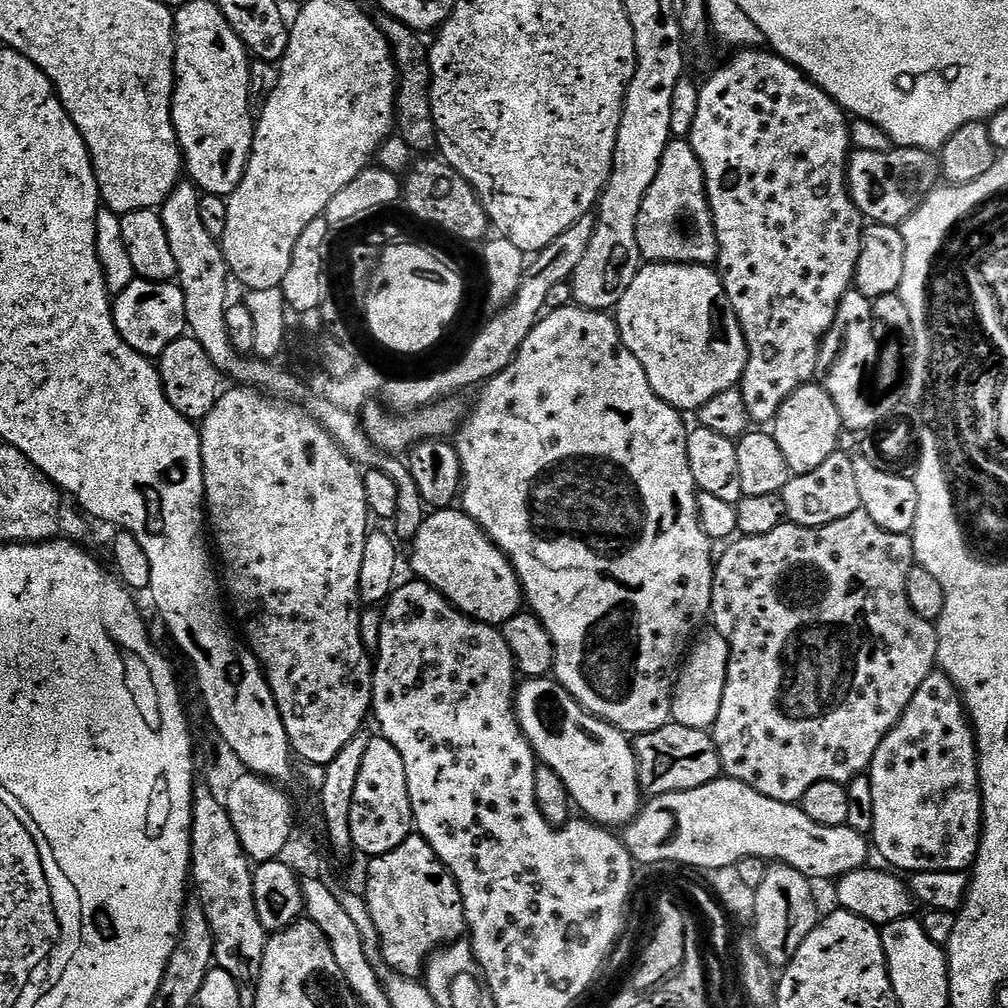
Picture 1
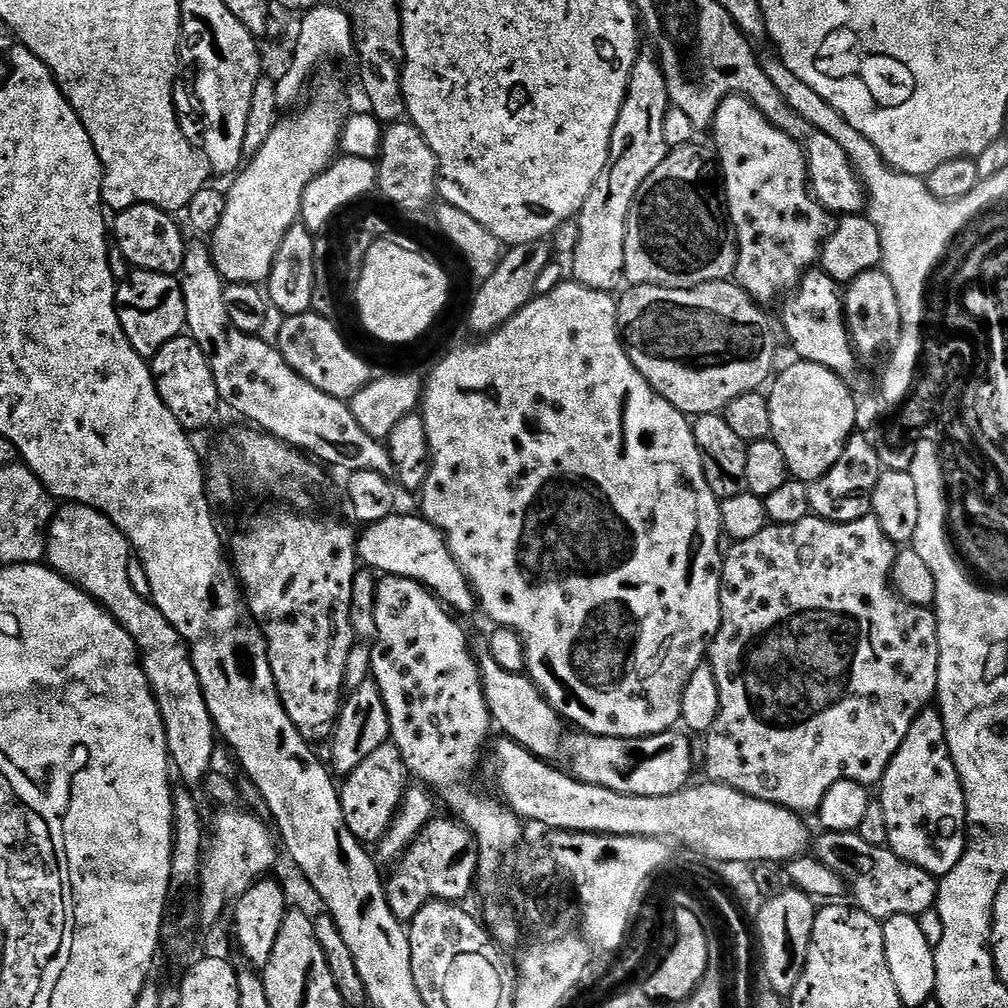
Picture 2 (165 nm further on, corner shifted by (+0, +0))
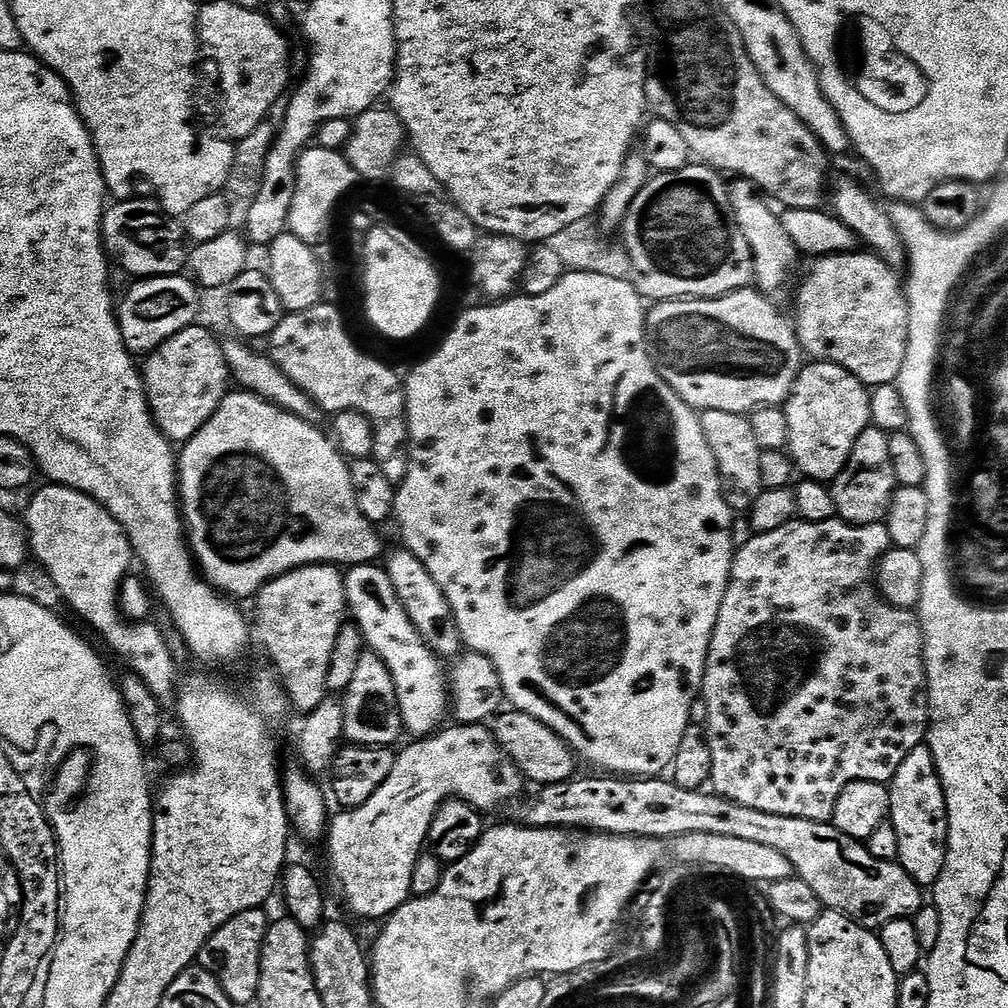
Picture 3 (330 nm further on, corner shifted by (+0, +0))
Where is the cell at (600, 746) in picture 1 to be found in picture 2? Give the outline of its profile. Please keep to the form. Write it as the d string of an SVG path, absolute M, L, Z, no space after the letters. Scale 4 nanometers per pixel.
M488 646L482 647L481 652L475 653L477 664L480 665L480 677L482 678L482 686L484 687L484 697L488 703L488 709L492 715L493 725L497 729L501 728L503 735L509 740L518 742L526 750L530 750L535 756L541 760L551 761L552 755L557 755L558 749L562 744L562 737L566 732L565 721L550 706L550 702L541 694L539 686L537 686L532 677L519 672L511 672L504 670L491 656L491 650Z

